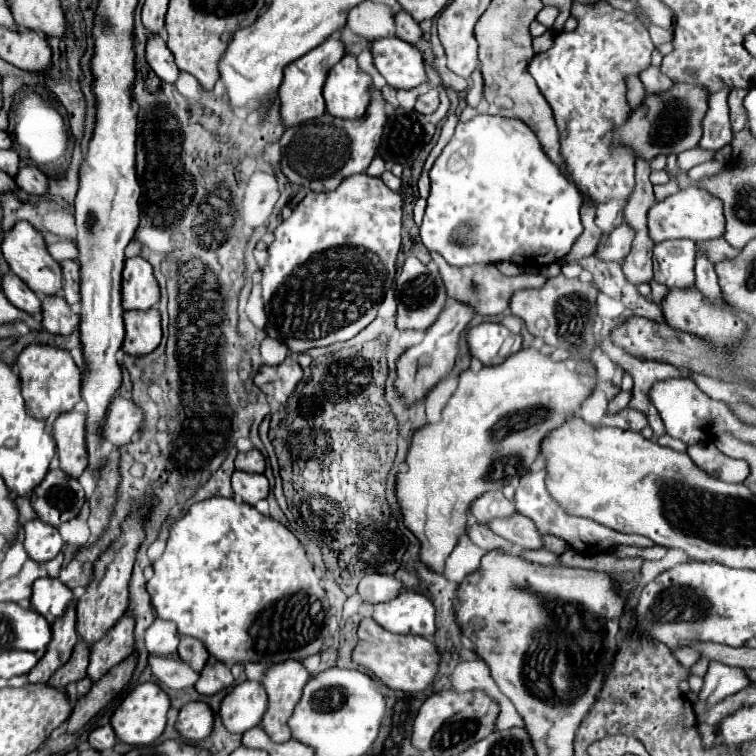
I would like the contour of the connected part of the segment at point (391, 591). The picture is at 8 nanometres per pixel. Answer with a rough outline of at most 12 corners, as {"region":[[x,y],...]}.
{"region":[[388,574],[364,576],[358,594],[370,604],[388,602],[404,590]]}

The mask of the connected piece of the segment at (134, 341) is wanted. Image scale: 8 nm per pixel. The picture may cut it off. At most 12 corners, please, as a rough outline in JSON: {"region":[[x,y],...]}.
{"region":[[156,308],[126,312],[122,350],[150,354],[162,340]]}

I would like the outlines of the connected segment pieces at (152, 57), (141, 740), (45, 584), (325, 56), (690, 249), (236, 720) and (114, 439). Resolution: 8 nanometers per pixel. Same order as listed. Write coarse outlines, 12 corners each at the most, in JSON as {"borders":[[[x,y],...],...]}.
{"borders":[[[152,36],[146,60],[158,78],[176,84],[180,70],[162,36]],[[138,684],[110,722],[120,742],[154,744],[164,732],[168,694]],[[38,578],[32,606],[50,624],[74,604],[58,578]],[[330,36],[286,66],[284,126],[324,114],[324,80],[344,56]],[[696,242],[654,246],[654,280],[668,288],[694,284]],[[260,682],[234,686],[220,704],[230,732],[260,726],[268,696]],[[116,396],[104,424],[114,446],[132,442],[144,428],[144,412]]]}

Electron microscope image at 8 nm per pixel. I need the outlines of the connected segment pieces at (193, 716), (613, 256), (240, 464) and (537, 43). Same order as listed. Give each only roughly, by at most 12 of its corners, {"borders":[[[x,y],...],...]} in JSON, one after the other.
{"borders":[[[204,702],[180,708],[176,730],[188,742],[202,742],[214,730]],[[628,224],[610,232],[596,252],[602,262],[618,262],[630,252],[634,230]],[[256,448],[238,452],[236,470],[262,474],[266,468]],[[554,32],[534,38],[534,52],[546,52],[554,44]]]}

